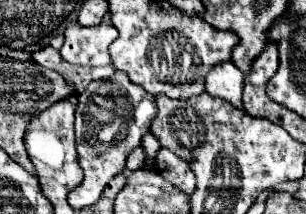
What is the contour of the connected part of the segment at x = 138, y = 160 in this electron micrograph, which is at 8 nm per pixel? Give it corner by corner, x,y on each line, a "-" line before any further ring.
140,145
140,147
134,149
134,151
130,153
130,157
126,159
126,167
128,167
130,171
136,171
136,169
144,167
144,161
146,161
146,151
142,151
142,145

